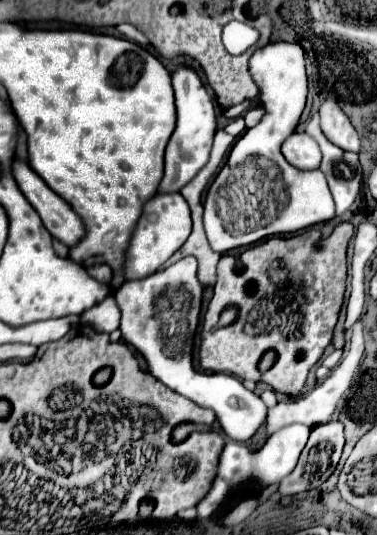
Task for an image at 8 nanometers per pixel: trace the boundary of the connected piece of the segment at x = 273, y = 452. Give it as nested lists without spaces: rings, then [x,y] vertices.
[[[293,423],[293,425],[287,425],[279,431],[275,431],[267,441],[265,445],[251,453],[243,443],[237,443],[237,441],[227,441],[223,451],[221,451],[221,457],[219,457],[219,469],[217,469],[217,477],[213,479],[213,485],[211,489],[207,491],[207,495],[197,503],[197,517],[199,519],[209,519],[213,517],[227,501],[231,489],[235,489],[237,485],[249,481],[249,479],[255,479],[259,481],[259,485],[267,487],[267,485],[275,485],[279,483],[283,477],[287,477],[295,465],[297,465],[297,459],[309,439],[309,427],[307,425],[299,425],[299,423]]]

